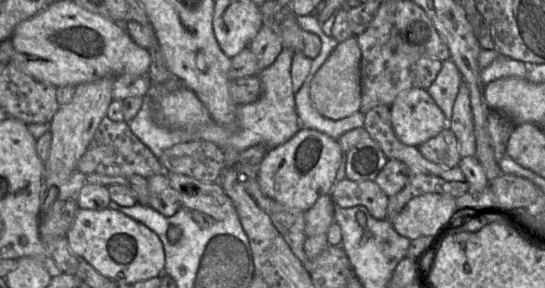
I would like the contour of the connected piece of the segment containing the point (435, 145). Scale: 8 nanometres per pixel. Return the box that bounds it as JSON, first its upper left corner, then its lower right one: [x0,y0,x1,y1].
[418,127,461,168]

